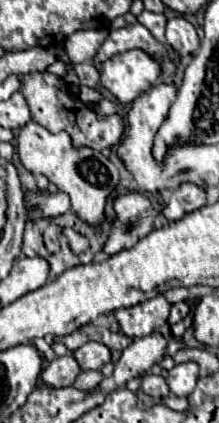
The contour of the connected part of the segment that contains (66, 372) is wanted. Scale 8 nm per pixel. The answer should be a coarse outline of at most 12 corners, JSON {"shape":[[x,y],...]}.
{"shape":[[74,357],[50,361],[40,379],[44,385],[70,387],[80,373]]}

